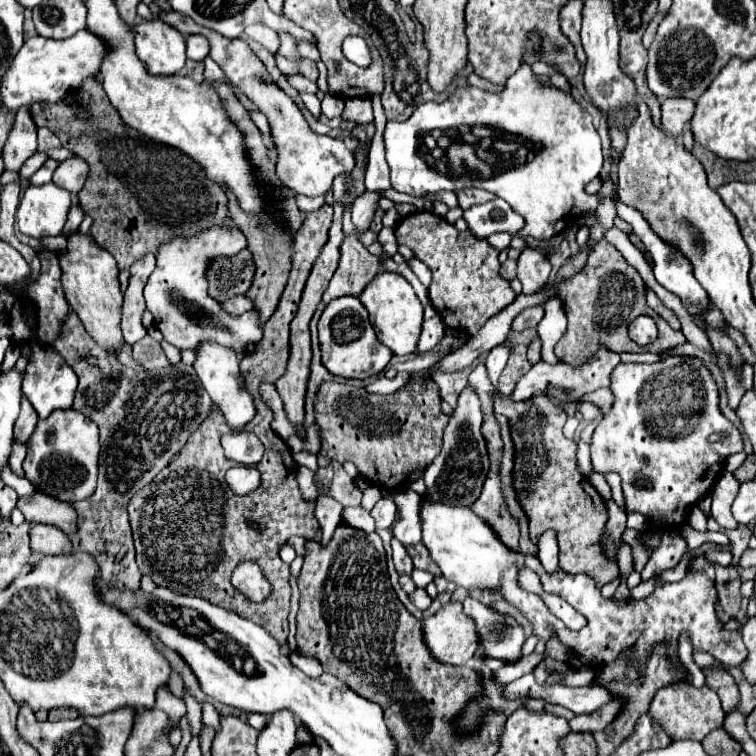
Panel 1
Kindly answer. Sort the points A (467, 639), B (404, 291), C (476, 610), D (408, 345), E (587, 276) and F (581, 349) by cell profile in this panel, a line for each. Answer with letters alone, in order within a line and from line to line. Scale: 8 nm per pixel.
A
B D
C
E F

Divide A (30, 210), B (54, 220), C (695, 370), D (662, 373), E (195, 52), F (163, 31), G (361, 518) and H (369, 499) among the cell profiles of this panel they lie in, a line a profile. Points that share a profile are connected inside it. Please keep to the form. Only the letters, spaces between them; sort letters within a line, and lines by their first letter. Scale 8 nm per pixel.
A B
C D
E
F
G
H

